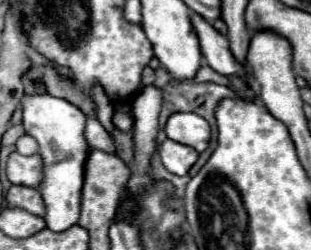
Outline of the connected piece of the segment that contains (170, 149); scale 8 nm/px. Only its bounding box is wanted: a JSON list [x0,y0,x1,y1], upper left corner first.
[159,139,199,175]

